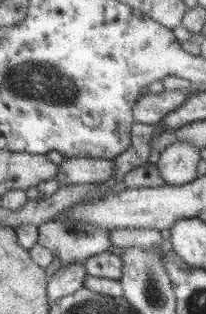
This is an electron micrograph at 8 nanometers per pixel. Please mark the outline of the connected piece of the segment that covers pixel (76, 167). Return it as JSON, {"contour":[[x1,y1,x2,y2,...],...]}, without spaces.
{"contour":[[69,157,59,163,55,179,60,185,99,184,114,178,115,161,112,159]]}

